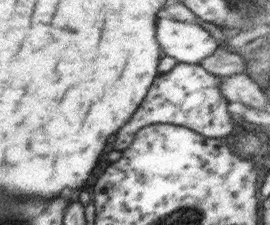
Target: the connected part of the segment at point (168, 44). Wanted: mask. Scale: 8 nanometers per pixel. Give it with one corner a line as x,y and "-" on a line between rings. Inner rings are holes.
164,18
157,20
156,26
156,38
162,49
162,55
172,56
178,63
200,65
207,56
221,49
219,42
200,25

